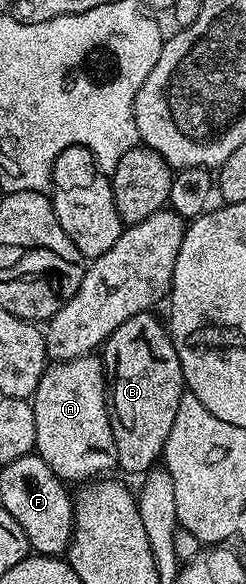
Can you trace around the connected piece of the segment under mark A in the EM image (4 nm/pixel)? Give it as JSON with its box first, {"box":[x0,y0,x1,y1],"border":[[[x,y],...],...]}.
{"box":[31,346,115,478],"border":[[[92,346],[69,356],[48,359],[47,370],[31,400],[33,414],[37,420],[35,452],[60,478],[70,478],[76,474],[87,474],[110,465],[115,459],[113,442],[109,434],[107,417],[107,362],[102,347]]]}

